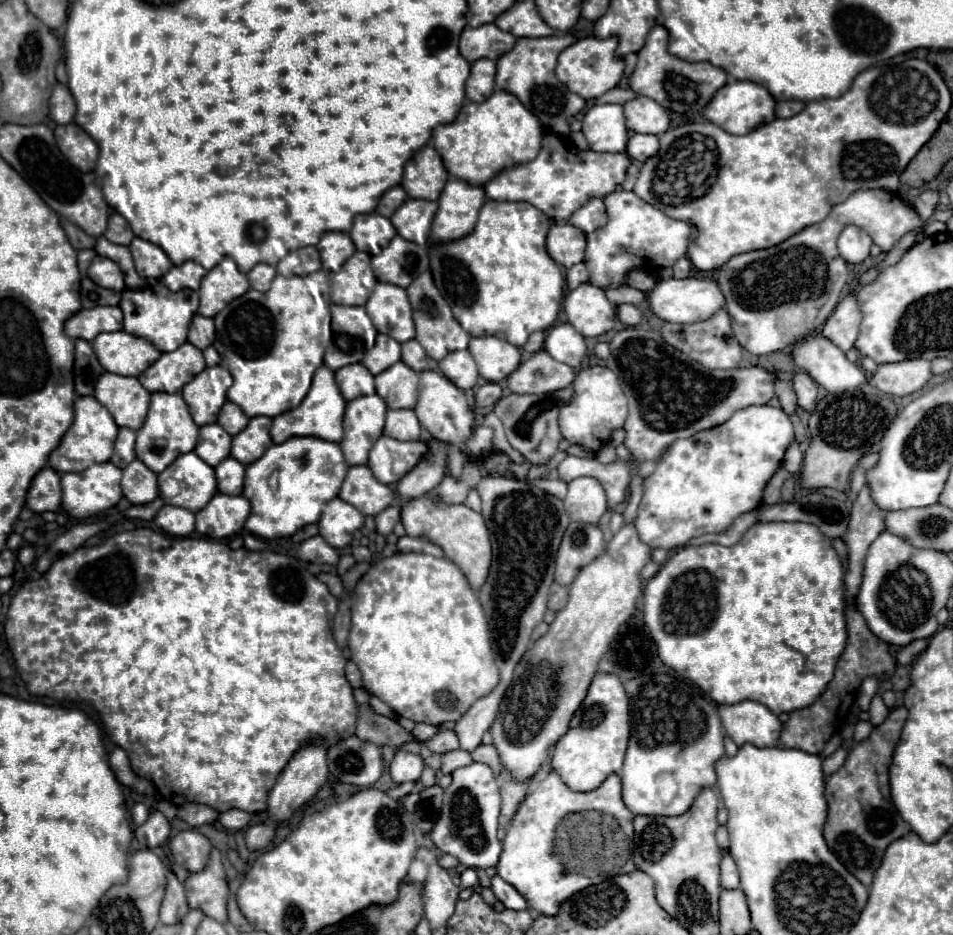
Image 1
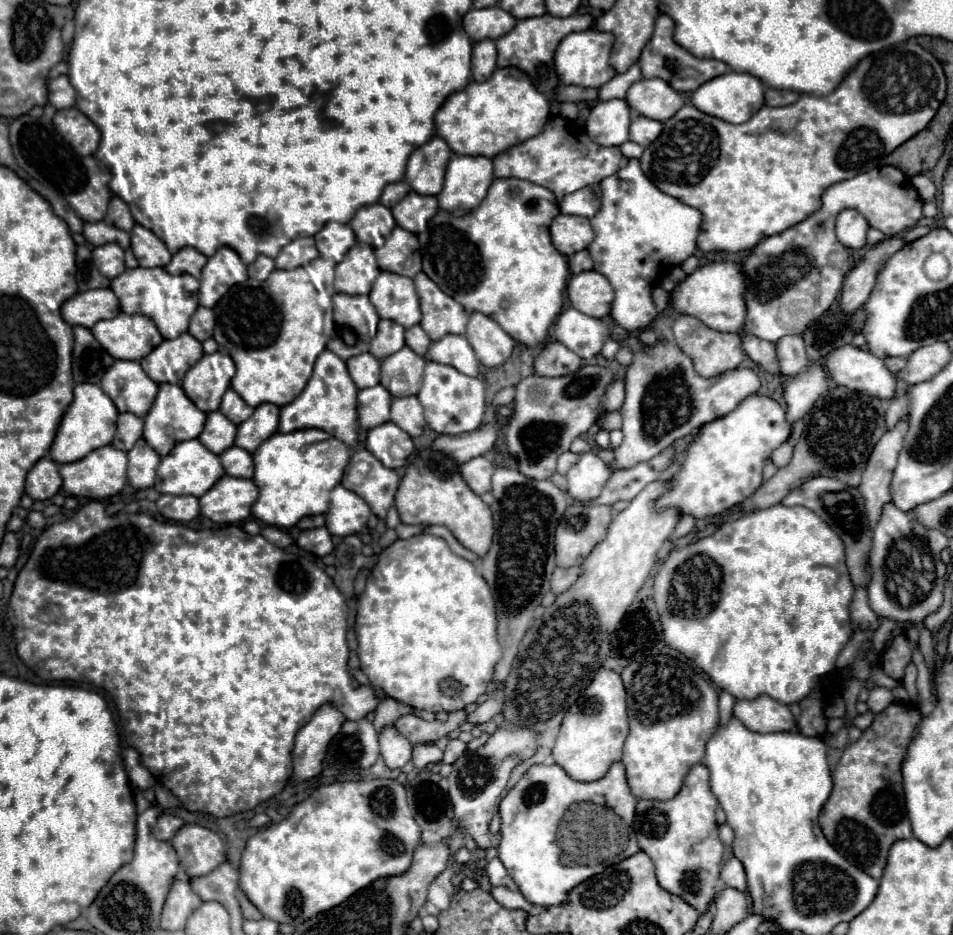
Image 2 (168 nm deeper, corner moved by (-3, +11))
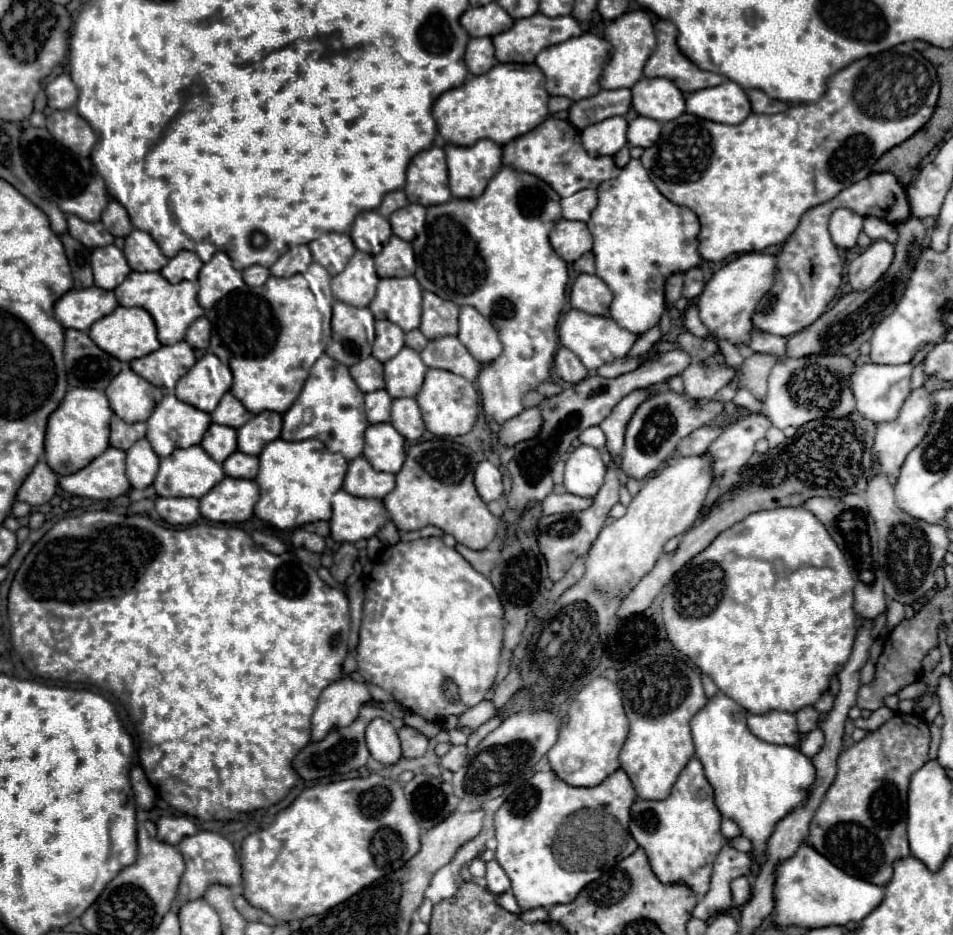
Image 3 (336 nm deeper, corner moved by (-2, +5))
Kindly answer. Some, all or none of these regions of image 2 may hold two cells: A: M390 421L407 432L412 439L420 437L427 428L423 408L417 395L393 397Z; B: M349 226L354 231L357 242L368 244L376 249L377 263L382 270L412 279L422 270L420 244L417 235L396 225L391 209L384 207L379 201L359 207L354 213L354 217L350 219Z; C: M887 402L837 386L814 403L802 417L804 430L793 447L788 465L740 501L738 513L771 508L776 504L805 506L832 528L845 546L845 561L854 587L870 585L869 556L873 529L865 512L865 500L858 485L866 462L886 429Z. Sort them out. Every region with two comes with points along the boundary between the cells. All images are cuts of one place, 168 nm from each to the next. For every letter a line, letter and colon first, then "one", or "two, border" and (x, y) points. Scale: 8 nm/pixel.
A: one
B: two, border (396, 225), (382, 245), (376, 249)
C: two, border (856, 487), (842, 483), (829, 476), (811, 477), (792, 489), (781, 500), (781, 503)

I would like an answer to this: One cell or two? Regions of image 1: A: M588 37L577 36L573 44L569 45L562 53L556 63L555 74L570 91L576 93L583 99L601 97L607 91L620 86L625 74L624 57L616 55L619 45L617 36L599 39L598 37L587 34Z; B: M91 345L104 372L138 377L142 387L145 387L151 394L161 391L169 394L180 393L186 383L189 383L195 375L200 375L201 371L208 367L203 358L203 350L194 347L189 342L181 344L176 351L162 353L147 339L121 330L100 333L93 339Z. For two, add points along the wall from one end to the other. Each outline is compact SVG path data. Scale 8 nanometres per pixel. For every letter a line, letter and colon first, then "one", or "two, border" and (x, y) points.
A: one
B: two, border (162, 353), (150, 365), (137, 376)

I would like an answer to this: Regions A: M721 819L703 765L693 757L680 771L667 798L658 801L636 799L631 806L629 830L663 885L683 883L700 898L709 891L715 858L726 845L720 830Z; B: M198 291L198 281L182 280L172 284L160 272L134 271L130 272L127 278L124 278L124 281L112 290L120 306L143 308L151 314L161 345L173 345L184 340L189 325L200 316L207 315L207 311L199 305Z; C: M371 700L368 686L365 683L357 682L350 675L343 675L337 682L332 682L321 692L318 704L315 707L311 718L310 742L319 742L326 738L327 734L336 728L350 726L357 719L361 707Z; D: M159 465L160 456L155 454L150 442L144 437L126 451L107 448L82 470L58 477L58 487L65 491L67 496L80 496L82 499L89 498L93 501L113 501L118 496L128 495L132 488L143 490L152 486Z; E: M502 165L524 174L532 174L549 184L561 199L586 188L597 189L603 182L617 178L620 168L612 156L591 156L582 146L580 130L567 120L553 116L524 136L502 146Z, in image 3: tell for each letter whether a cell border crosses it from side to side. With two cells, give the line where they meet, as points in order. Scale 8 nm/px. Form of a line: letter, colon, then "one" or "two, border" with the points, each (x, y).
A: one
B: one
C: one
D: two, border (126, 451), (125, 474), (132, 487)
E: one

